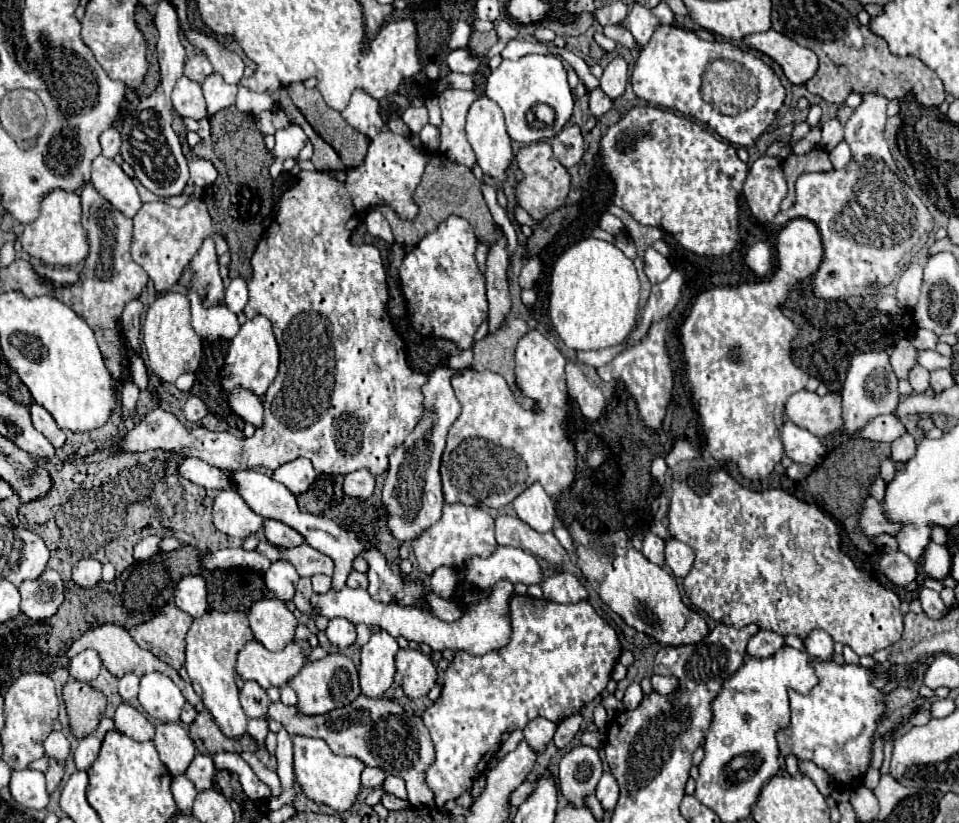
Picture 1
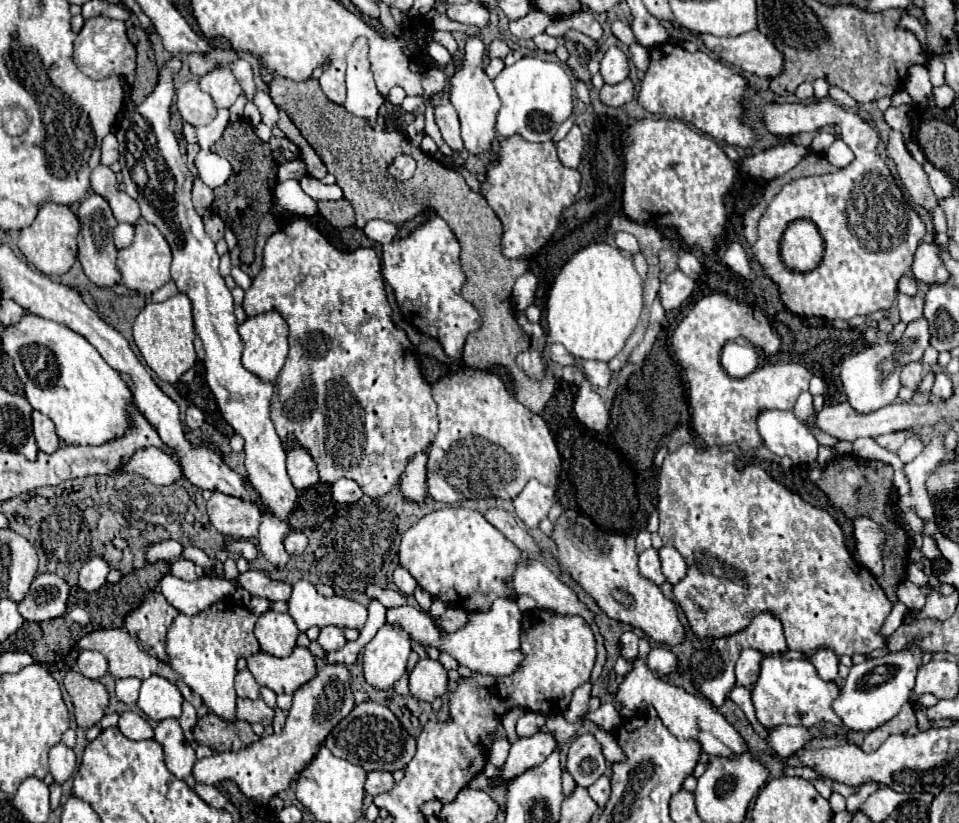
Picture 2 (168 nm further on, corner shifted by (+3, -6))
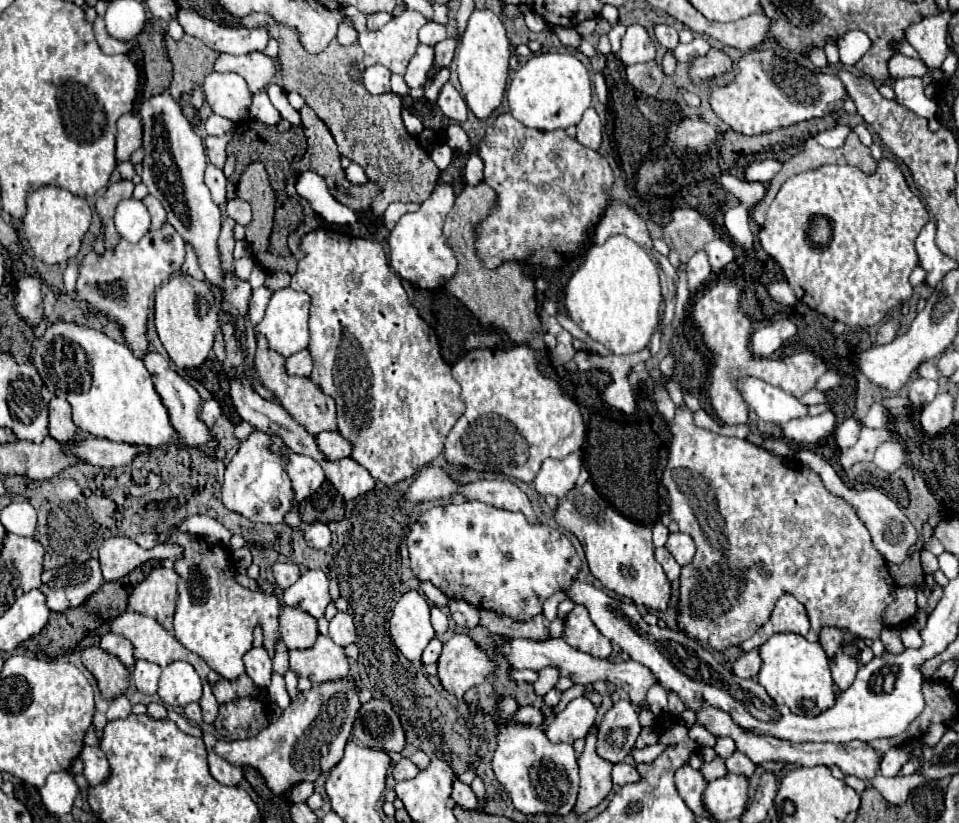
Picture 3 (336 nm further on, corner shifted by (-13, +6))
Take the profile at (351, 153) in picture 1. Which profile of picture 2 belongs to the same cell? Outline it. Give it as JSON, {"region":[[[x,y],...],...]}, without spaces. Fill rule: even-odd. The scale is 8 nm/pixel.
{"region":[[[280,78],[280,80],[272,80],[268,88],[274,104],[288,114],[288,118],[298,126],[298,130],[308,140],[308,144],[322,158],[328,172],[336,176],[336,184],[342,188],[344,198],[356,210],[358,228],[364,228],[366,222],[372,218],[380,218],[401,227],[421,214],[423,209],[434,210],[440,218],[444,218],[450,224],[462,246],[462,262],[466,272],[466,284],[462,288],[462,296],[468,302],[472,302],[482,316],[482,328],[472,336],[468,336],[462,360],[468,368],[476,368],[476,370],[492,370],[494,366],[506,368],[512,376],[514,398],[520,404],[524,404],[530,412],[540,414],[554,392],[556,380],[552,372],[546,372],[546,378],[542,382],[536,382],[524,376],[524,372],[520,372],[520,368],[516,366],[514,360],[516,352],[528,348],[530,336],[522,332],[510,308],[512,286],[516,278],[528,270],[530,258],[510,260],[502,254],[504,228],[498,216],[488,206],[486,198],[474,194],[458,170],[448,168],[438,160],[434,160],[432,156],[426,156],[420,148],[414,148],[402,132],[368,128],[368,124],[364,124],[362,118],[346,112],[338,104],[332,104],[320,90],[318,80],[310,78],[304,82],[292,82]],[[400,154],[412,156],[418,164],[416,174],[408,182],[396,182],[386,172],[388,162]]]}

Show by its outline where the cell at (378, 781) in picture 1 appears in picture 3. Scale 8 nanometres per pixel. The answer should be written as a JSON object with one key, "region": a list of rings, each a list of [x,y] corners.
{"region":[[[404,758],[404,760],[398,762],[398,764],[394,764],[394,768],[392,768],[392,776],[394,776],[396,780],[410,780],[410,778],[414,778],[416,774],[418,774],[418,768],[416,768],[414,762],[408,760],[408,758]]]}

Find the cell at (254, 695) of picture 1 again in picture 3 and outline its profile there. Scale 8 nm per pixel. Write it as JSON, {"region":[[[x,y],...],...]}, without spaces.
{"region":[[[252,648],[244,654],[244,666],[246,674],[254,680],[256,686],[268,688],[270,684],[270,674],[272,674],[272,660],[266,652],[266,648]]]}

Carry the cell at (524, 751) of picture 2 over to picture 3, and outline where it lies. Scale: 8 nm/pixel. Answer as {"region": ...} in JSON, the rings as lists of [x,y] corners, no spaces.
{"region":[[[574,698],[560,714],[546,724],[544,732],[552,742],[572,744],[578,738],[586,738],[588,730],[596,722],[596,706],[586,698]]]}

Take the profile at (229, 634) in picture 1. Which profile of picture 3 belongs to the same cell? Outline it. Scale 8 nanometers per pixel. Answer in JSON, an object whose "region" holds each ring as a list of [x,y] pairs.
{"region":[[[176,532],[168,536],[170,544],[184,548],[182,558],[174,562],[174,572],[180,576],[178,598],[174,612],[174,636],[194,654],[202,656],[210,668],[222,678],[234,680],[244,674],[242,656],[252,648],[252,630],[260,624],[263,630],[263,646],[271,658],[274,646],[280,638],[278,614],[280,602],[264,592],[252,592],[240,586],[234,578],[234,558],[222,544],[206,542],[200,536]]]}

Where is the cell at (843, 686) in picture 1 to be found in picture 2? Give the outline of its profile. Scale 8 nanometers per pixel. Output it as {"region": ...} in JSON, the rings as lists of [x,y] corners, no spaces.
{"region":[[[764,658],[762,660],[762,672],[760,678],[754,684],[752,690],[752,702],[756,708],[756,716],[760,724],[768,730],[778,728],[782,724],[786,726],[804,726],[804,728],[814,728],[820,722],[830,722],[834,726],[842,726],[840,718],[832,710],[832,702],[840,696],[840,686],[836,682],[826,682],[818,676],[816,668],[808,660],[784,660],[784,658]]]}

